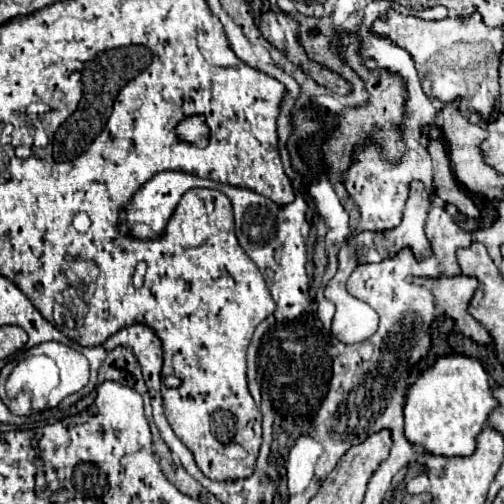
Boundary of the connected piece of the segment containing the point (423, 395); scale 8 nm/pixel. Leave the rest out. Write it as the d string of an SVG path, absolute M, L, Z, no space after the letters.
M464 355L440 357L408 389L404 405L406 439L424 447L430 455L472 455L476 449L476 435L482 431L488 413L496 405L498 401L490 393L488 373L480 361Z

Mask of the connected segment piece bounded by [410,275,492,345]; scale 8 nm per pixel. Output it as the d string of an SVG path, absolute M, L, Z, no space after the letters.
M464 275L450 277L450 279L448 277L438 277L438 279L410 277L410 281L424 285L426 289L432 291L432 295L436 297L436 305L442 307L446 317L450 317L456 323L456 327L460 329L460 333L464 337L470 337L478 345L492 343L492 337L488 335L488 331L478 321L474 321L466 311L468 303L478 287L478 281L474 277L464 277Z

